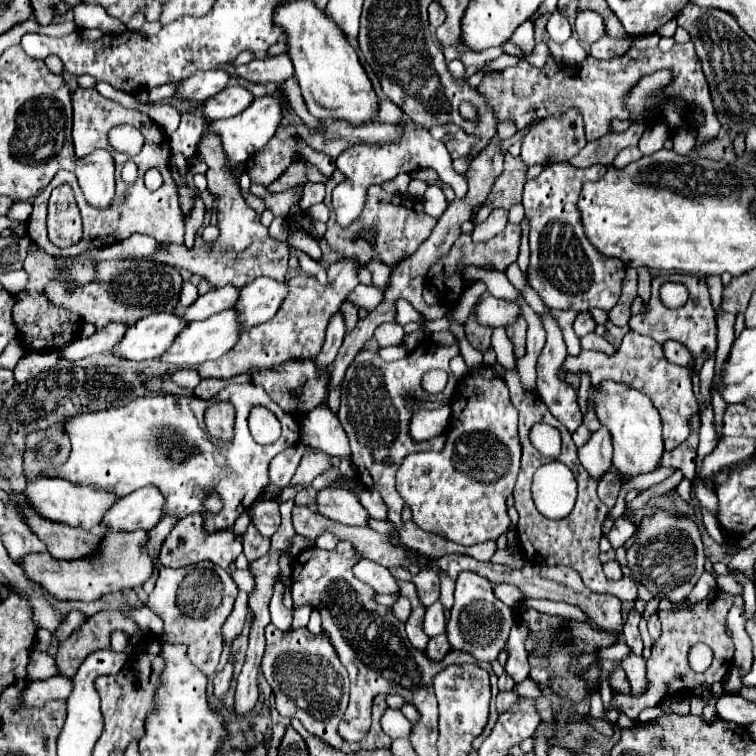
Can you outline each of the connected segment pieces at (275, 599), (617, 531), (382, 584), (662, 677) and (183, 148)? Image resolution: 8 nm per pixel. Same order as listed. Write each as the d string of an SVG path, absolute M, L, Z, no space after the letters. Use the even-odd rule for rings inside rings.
M278 577L278 583L274 583L274 595L272 595L272 601L270 601L270 615L272 615L272 623L282 629L282 631L288 631L290 623L292 623L292 611L288 611L282 603L282 597L284 597L284 585Z
M620 517L620 519L616 519L614 521L614 525L612 525L612 529L610 529L610 533L606 535L608 537L608 541L610 541L610 545L612 545L612 549L618 549L618 547L622 547L632 535L634 535L634 523L630 523L630 521L626 521L624 517Z
M360 559L354 565L354 575L360 581L368 583L376 593L398 593L398 585L396 585L396 579L392 577L392 573L374 561Z
M714 593L708 599L696 603L688 609L660 611L658 615L660 615L660 623L662 623L662 637L652 645L652 657L646 663L648 691L638 699L616 693L612 707L620 707L630 719L638 719L642 709L656 707L660 701L664 701L668 697L688 693L690 689L694 689L696 681L706 681L706 683L722 681L728 675L732 657L734 657L734 643L732 643L732 637L726 633L726 613L728 613L730 605L732 605L732 601L726 599L726 593ZM700 641L706 643L714 651L714 663L702 677L696 677L696 673L688 665L688 653Z
M184 113L184 115L182 115L182 121L180 121L180 127L168 137L172 151L174 151L174 153L180 151L180 153L184 153L186 159L190 159L190 157L196 153L196 145L198 145L198 141L200 141L200 135L202 135L206 129L208 129L208 127L204 125L202 119Z

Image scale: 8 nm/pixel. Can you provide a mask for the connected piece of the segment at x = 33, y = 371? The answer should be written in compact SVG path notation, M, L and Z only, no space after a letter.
M28 351L14 367L14 377L18 383L28 381L28 379L36 377L38 371L54 367L60 359L62 359L60 351L48 351L48 353L46 351Z

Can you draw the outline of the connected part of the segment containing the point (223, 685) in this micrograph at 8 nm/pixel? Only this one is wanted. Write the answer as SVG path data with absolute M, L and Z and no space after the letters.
M230 657L226 667L220 673L216 673L216 677L214 677L214 697L216 697L216 701L220 701L224 697L224 693L228 691L232 675L234 675L234 659Z

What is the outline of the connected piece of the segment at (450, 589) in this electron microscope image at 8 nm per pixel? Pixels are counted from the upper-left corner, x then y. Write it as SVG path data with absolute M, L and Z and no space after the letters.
M440 573L440 587L442 587L442 591L440 591L442 603L444 603L446 609L450 609L452 603L454 603L454 599L452 599L452 593L454 593L454 581L448 579L448 577L444 577L444 575Z

